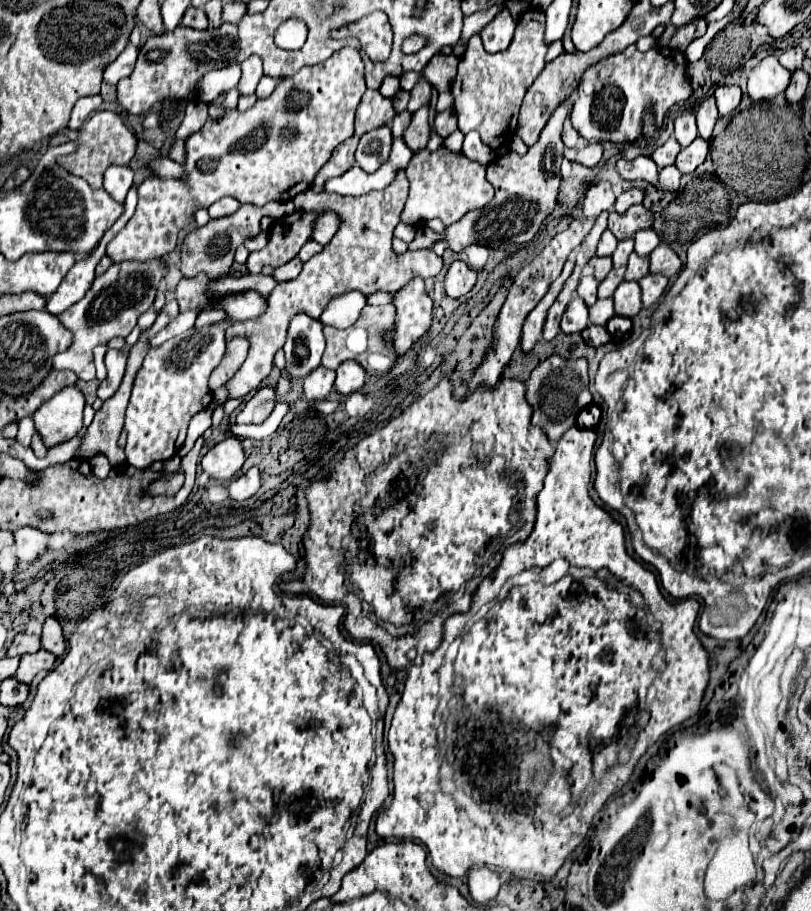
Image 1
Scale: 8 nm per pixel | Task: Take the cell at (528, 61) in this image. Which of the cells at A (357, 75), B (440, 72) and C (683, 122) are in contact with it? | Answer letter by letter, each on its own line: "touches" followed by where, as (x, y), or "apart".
A: apart
B: touches (454, 73)
C: apart

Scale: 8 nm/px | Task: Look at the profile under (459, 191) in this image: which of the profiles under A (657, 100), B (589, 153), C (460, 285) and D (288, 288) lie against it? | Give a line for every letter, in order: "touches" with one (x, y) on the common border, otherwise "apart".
A: apart
B: apart
C: apart
D: touches (407, 195)

